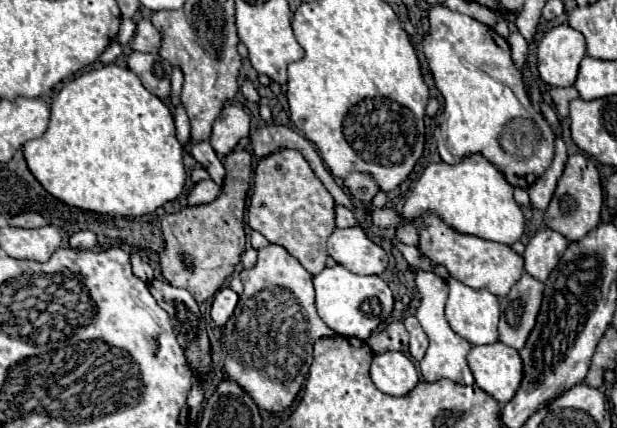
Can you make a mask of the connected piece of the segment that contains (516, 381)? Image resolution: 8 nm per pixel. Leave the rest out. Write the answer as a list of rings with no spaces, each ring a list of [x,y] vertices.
[[[497,341],[491,345],[475,345],[467,357],[475,377],[475,385],[493,395],[501,405],[513,399],[517,385],[521,385],[521,357],[519,351]]]

